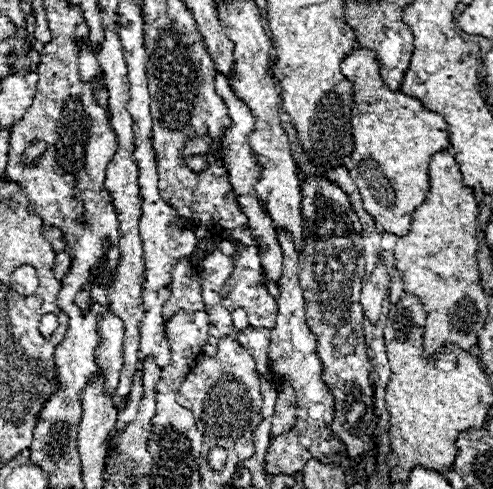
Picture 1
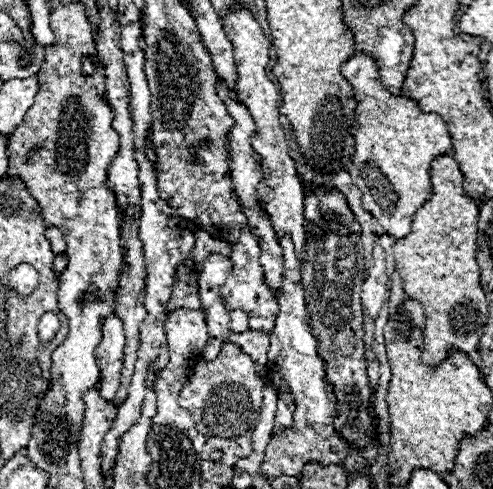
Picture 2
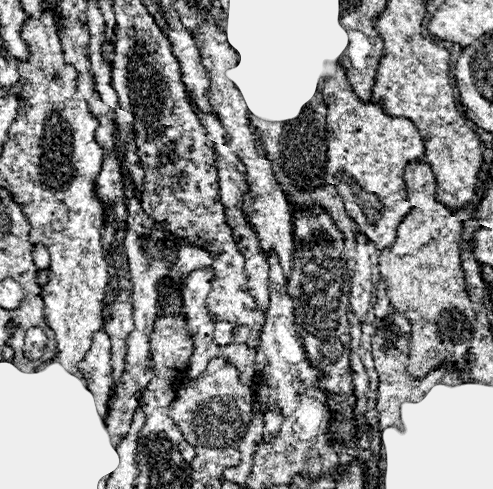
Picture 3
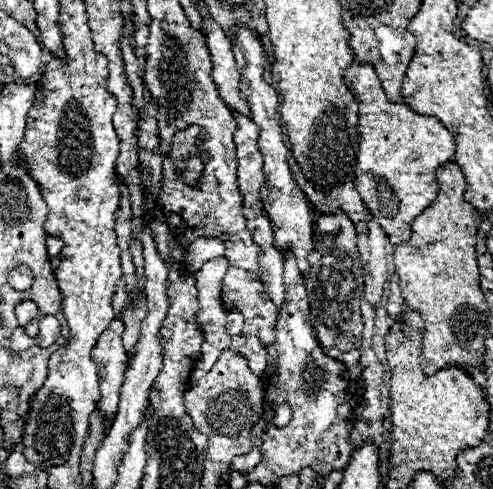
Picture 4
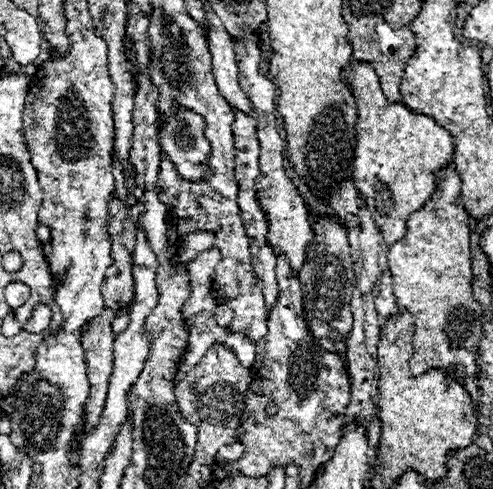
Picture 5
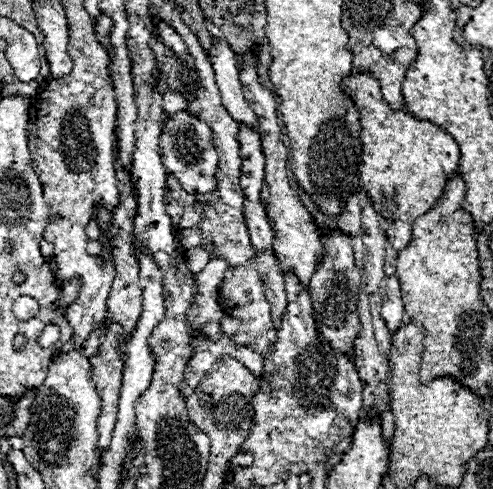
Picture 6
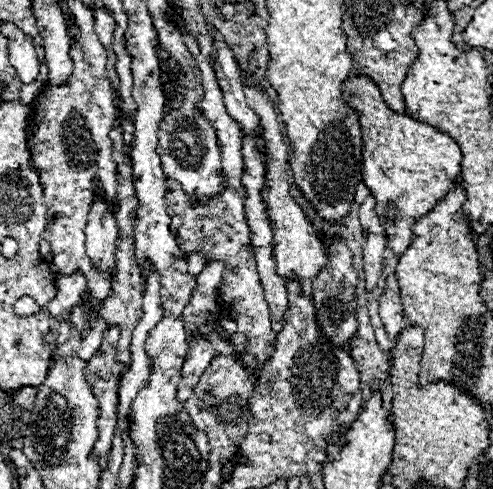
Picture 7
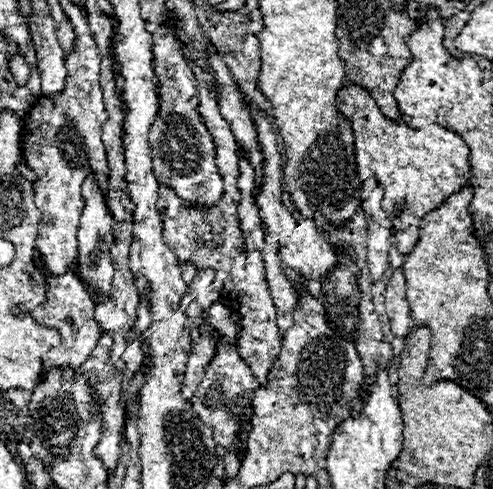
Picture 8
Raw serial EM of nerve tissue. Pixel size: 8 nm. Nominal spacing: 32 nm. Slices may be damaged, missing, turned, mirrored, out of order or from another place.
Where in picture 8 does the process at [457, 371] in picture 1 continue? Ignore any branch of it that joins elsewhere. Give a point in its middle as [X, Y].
[448, 430]

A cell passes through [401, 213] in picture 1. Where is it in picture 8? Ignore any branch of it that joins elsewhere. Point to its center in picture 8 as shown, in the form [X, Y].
[418, 163]

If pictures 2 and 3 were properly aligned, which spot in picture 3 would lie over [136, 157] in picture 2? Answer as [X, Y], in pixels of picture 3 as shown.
[119, 170]

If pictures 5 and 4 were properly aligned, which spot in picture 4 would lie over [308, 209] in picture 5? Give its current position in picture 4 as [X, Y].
[314, 216]

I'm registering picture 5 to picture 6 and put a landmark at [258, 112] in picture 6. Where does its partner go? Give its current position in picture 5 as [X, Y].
[256, 104]

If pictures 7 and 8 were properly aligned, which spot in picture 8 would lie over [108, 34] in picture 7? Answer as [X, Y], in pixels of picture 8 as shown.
[101, 39]

